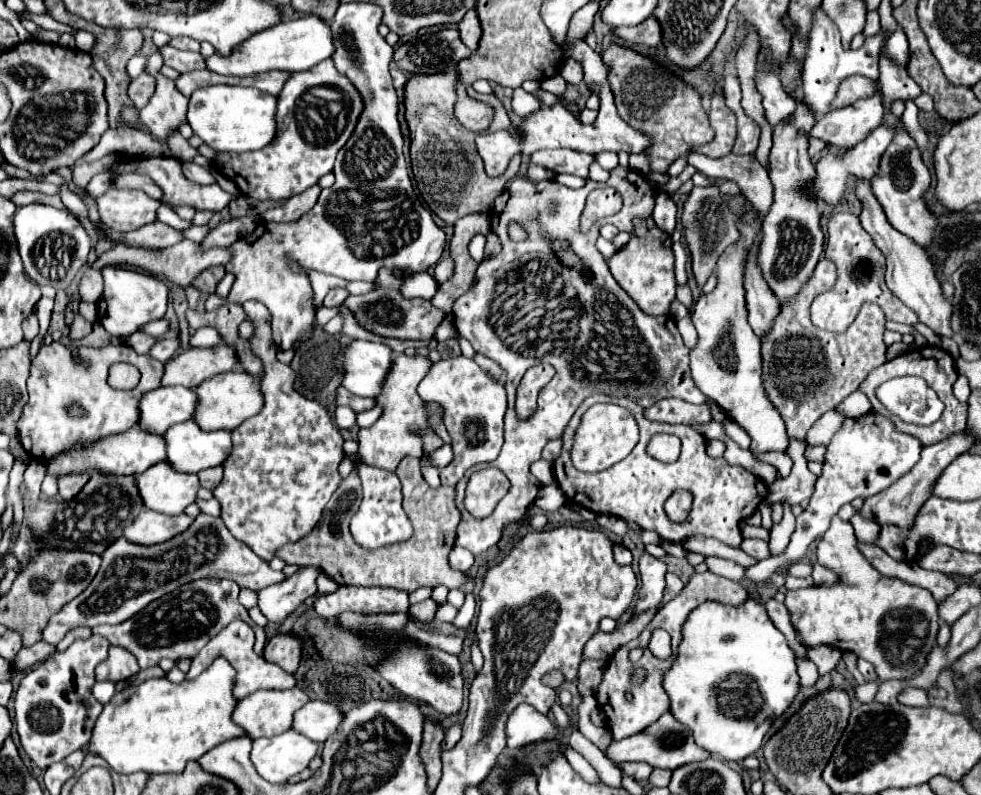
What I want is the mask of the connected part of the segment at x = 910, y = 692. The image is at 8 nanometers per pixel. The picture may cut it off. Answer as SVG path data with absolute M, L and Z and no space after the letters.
M909 687L899 695L899 703L903 703L903 705L927 705L927 693L923 689Z

